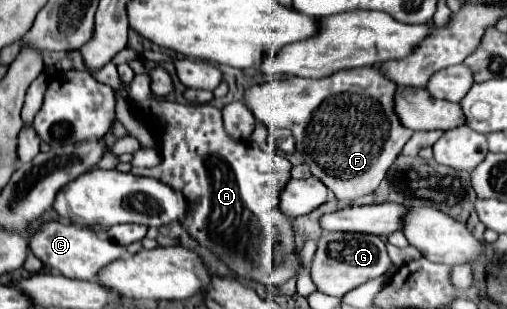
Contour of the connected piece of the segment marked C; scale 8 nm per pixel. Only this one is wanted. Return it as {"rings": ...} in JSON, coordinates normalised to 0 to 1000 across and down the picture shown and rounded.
{"rings":[[[89,718],[85,738],[61,764],[57,803],[85,854],[108,867],[132,900],[152,900],[152,906],[187,906],[211,854],[254,828],[247,796],[235,796],[231,783],[219,783],[211,770],[195,770],[179,738],[164,738],[152,725],[120,725],[120,718]]]}

